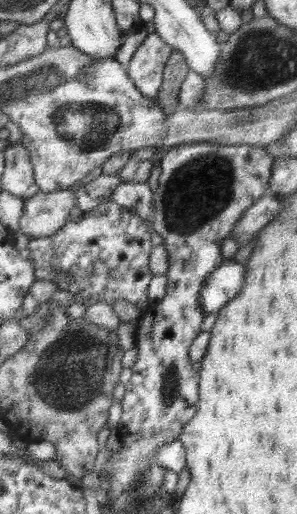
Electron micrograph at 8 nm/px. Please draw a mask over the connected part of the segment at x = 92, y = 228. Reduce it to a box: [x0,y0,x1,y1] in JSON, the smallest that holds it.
[28,201,153,307]

